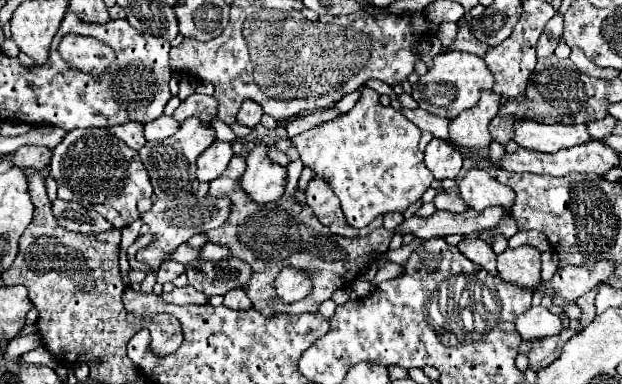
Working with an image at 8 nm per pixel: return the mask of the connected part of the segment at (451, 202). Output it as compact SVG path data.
M441 191L433 199L433 205L437 209L445 209L445 211L451 211L451 213L463 213L463 211L467 211L467 205L463 205L461 197L457 193L447 193L447 191Z

